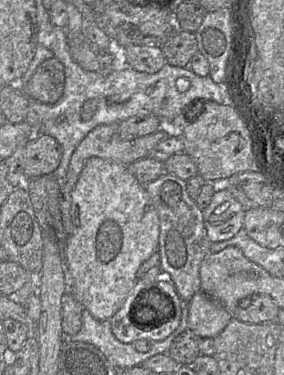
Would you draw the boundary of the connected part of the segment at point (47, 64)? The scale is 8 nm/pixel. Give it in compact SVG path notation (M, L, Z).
M57 58L45 60L25 86L25 95L43 104L52 105L64 93L64 66Z

